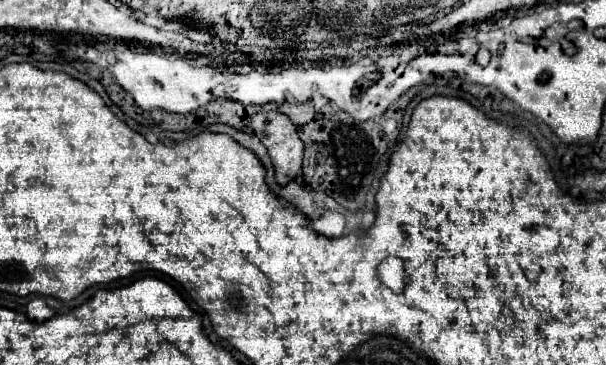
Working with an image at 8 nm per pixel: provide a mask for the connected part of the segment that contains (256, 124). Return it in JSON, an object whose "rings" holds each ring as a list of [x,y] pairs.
{"rings":[[[258,112],[252,116],[254,134],[268,148],[276,170],[276,182],[286,186],[294,180],[302,168],[302,152],[304,144],[298,138],[296,126],[288,116],[280,112]]]}

